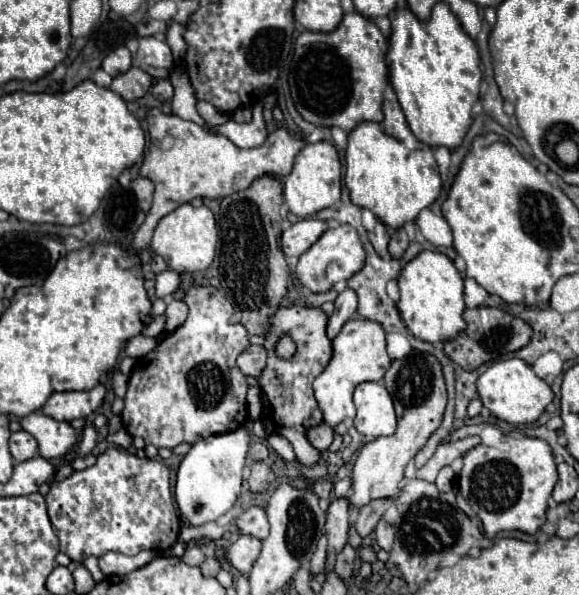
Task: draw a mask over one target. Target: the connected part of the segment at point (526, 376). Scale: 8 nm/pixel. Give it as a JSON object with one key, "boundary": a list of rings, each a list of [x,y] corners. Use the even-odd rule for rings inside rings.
{"boundary":[[[509,358],[491,364],[477,380],[477,392],[483,402],[483,406],[495,414],[497,418],[509,422],[509,424],[529,424],[535,422],[547,404],[553,400],[553,392],[549,384],[545,384],[527,362],[521,358]]]}

